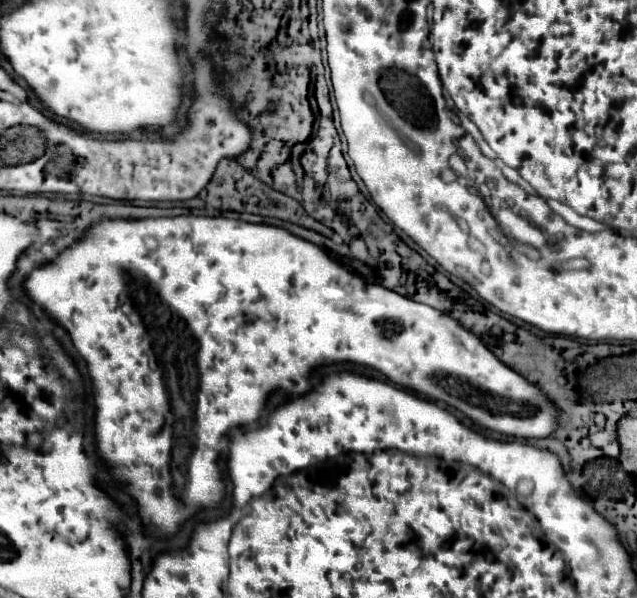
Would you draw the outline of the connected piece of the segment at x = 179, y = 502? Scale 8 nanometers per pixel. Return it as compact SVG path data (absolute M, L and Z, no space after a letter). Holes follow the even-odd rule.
M181 215L181 217L161 217L161 219L105 219L97 225L89 227L87 235L73 243L73 247L65 249L53 263L47 263L41 269L31 271L31 275L25 281L25 289L33 301L37 301L47 313L59 321L69 333L79 349L81 357L87 361L89 375L93 379L95 389L95 405L97 405L97 445L101 457L115 469L115 473L127 483L127 491L137 499L139 503L139 515L147 529L155 531L157 535L173 535L177 527L189 519L197 509L201 507L213 507L223 499L223 481L217 467L219 453L227 449L229 433L231 429L251 423L259 417L265 397L273 389L282 389L293 392L296 385L301 384L302 391L307 391L307 377L309 371L315 365L321 363L335 363L335 361L351 361L361 363L367 367L373 367L381 371L387 379L391 379L398 387L411 387L415 391L421 391L429 395L435 401L443 401L455 409L459 409L463 415L467 415L471 421L479 423L485 429L511 435L517 439L529 439L529 437L549 437L553 431L557 431L557 421L561 415L561 409L533 383L529 383L525 377L515 373L511 367L507 367L497 355L493 355L483 341L459 325L457 319L427 307L423 303L415 303L403 295L397 295L395 291L389 291L381 285L369 285L363 283L361 277L349 273L335 261L331 261L325 251L309 241L303 241L295 235L291 235L285 229L271 227L271 225L253 225L245 221L233 221L225 217L193 217L193 215ZM149 237L157 241L155 249L149 249Z

